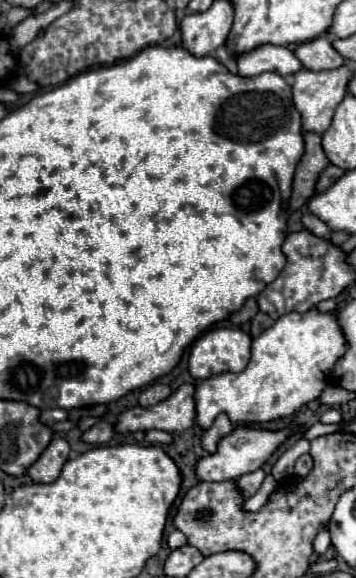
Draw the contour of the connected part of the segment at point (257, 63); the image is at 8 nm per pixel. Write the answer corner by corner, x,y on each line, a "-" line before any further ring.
263,44
255,48
255,52
247,52
247,56
239,56
237,60
239,76
257,76
263,72
277,72
281,76
293,74
301,68
301,62
293,56
293,50
287,46

